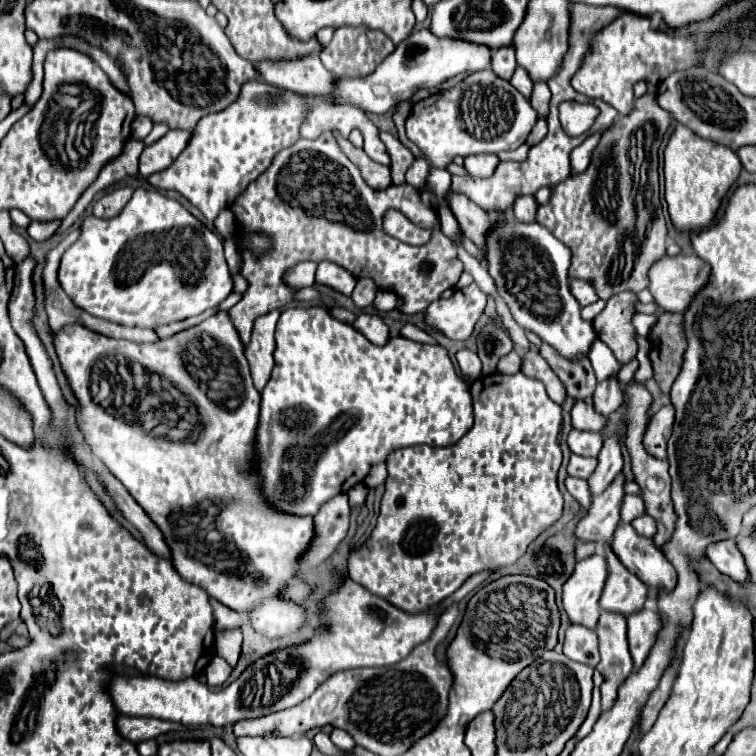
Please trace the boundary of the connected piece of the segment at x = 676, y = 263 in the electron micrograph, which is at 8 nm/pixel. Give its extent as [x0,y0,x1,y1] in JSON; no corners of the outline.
[649,254,711,312]

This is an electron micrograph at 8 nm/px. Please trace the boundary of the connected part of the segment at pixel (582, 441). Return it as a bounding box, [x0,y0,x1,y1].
[567,430,603,456]

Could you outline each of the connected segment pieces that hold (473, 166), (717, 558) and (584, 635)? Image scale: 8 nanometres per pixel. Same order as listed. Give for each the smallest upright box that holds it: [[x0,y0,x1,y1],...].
[[465,154,499,178],[705,538,749,580],[563,626,599,668]]

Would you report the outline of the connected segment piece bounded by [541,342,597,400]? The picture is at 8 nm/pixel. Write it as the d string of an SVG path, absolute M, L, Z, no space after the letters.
M545 342L541 344L541 356L549 362L549 366L559 376L559 380L563 380L569 396L573 396L577 400L585 400L585 398L593 396L597 378L595 378L589 358L583 356L583 360L563 360Z

